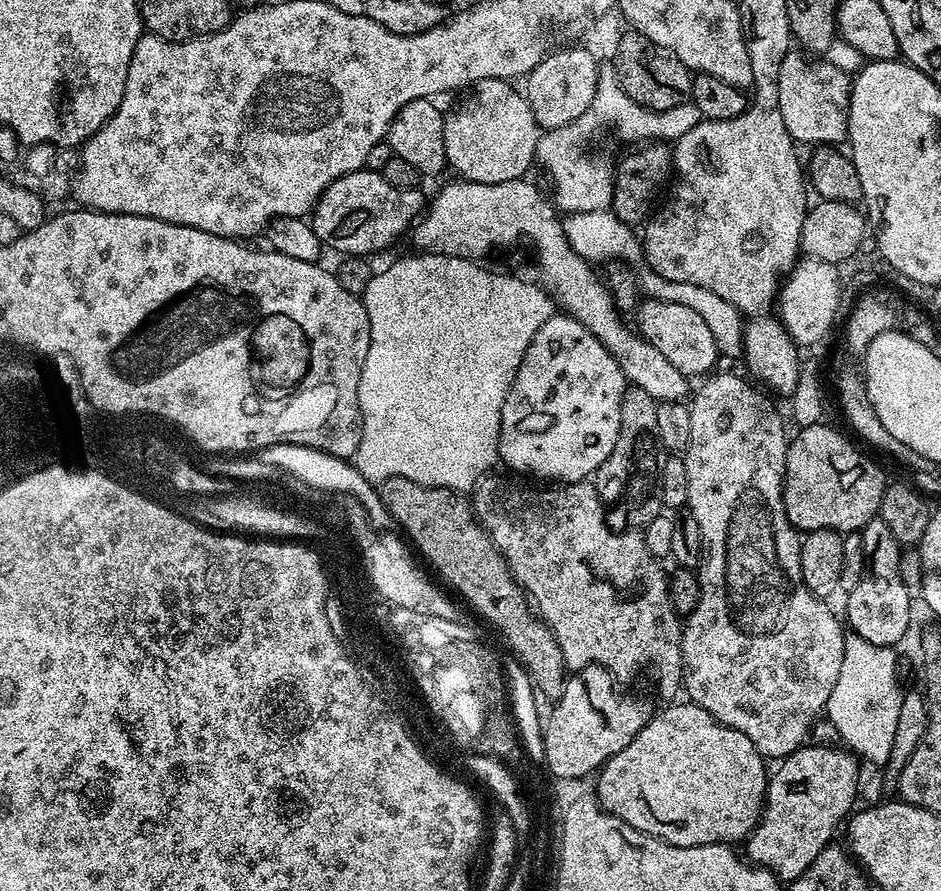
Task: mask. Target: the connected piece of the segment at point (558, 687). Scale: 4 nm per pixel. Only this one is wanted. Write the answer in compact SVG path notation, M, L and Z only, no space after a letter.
M391 476L379 481L379 494L386 510L393 516L395 523L404 527L403 535L410 541L411 547L420 551L426 559L432 563L432 568L449 584L456 588L456 592L476 612L481 612L490 623L496 624L496 628L508 639L508 644L513 648L515 659L524 665L525 670L532 677L537 693L549 696L549 701L559 700L564 682L566 669L564 667L564 655L549 630L548 625L540 619L530 603L520 583L514 578L506 558L494 546L494 542L488 536L484 525L480 523L471 499L463 492L455 492L449 488L428 488L425 484L410 482L410 478Z

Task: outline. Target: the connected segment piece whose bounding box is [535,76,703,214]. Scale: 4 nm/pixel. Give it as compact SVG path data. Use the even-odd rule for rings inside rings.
M601 77L596 84L594 99L585 112L564 127L547 129L537 140L535 161L548 172L554 186L553 201L563 213L585 213L588 210L609 209L613 200L615 173L600 156L586 150L602 130L610 127L624 140L643 142L675 142L687 130L696 128L703 119L701 110L689 100L666 111L654 111L634 102L613 78Z

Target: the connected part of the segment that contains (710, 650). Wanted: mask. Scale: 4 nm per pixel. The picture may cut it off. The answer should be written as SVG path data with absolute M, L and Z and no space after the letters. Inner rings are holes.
M719 372L709 375L703 381L705 384L697 390L696 397L694 397L695 392L691 397L690 442L682 453L686 466L686 482L690 485L686 508L698 522L698 530L702 530L702 546L704 547L702 559L698 565L700 597L694 610L683 621L680 633L682 681L684 680L684 688L688 691L687 699L691 703L702 706L702 710L709 712L720 724L746 734L746 738L754 742L761 756L769 761L779 762L794 750L805 747L818 717L827 709L830 690L834 690L834 682L838 682L838 673L842 670L846 628L841 617L839 620L832 613L832 608L828 605L829 601L813 594L802 578L802 562L800 561L802 536L790 522L784 505L784 471L790 439L783 433L785 417L780 417L779 410L767 400L769 397L751 379L743 380L732 372Z

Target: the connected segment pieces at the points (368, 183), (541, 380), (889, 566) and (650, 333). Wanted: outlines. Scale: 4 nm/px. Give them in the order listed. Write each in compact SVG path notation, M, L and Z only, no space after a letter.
M351 172L326 186L326 190L316 200L316 207L310 213L310 223L325 249L333 248L334 251L340 252L339 254L367 257L368 252L380 252L383 248L390 247L396 236L402 235L404 231L405 235L415 225L426 207L426 196L424 200L420 191L419 187L390 186L390 182L386 182L383 174L378 172Z
M554 314L534 334L530 346L526 346L526 354L518 366L518 374L514 374L514 382L506 394L506 402L502 406L502 418L500 419L500 454L499 459L508 468L521 472L524 476L537 476L540 482L559 482L561 485L577 484L580 480L588 480L606 458L610 458L610 450L614 450L614 442L618 442L618 430L620 429L620 403L624 397L626 381L618 362L606 348L590 332L582 322L578 322L573 316L567 314Z
M879 518L870 521L860 532L860 537L864 551L864 573L860 579L860 584L854 586L847 593L848 620L846 616L846 624L860 638L866 638L866 642L874 642L874 646L892 648L907 634L908 627L912 624L912 606L914 606L914 599L903 586L902 577L898 570L902 545L896 541L894 534L890 534L890 526L886 526L886 522L882 522Z
M648 298L635 309L635 316L640 335L652 343L654 350L678 366L682 375L689 378L703 377L717 367L718 353L714 334L710 334L710 326L706 326L706 321L694 310L690 310L690 306L678 306L678 302Z

